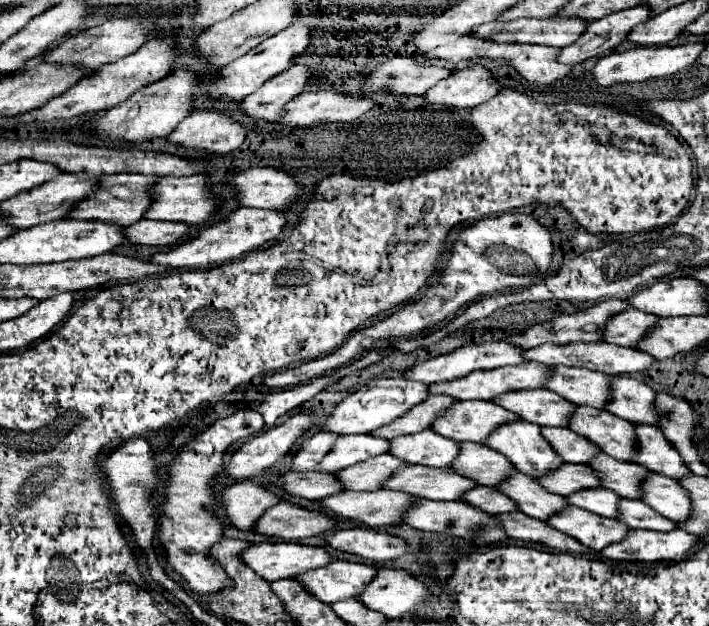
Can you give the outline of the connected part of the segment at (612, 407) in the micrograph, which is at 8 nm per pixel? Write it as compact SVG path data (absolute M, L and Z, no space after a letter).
M614 376L610 386L610 398L604 410L634 424L656 424L656 416L652 410L654 396L656 392L644 382L632 376Z

